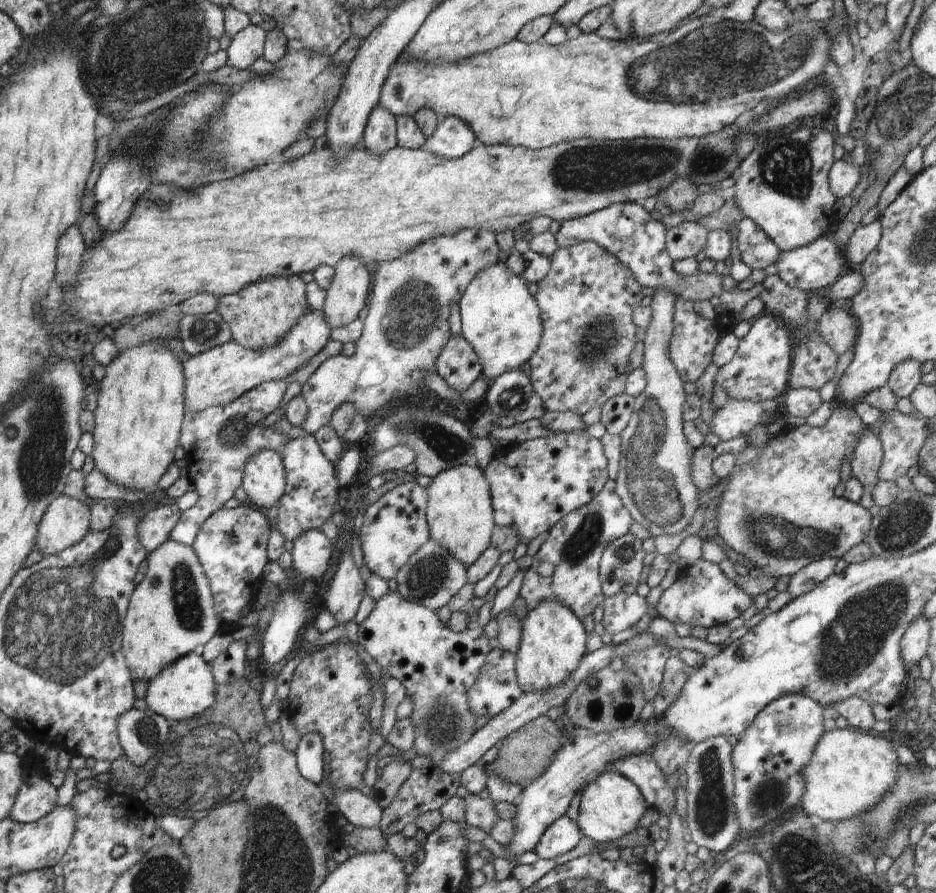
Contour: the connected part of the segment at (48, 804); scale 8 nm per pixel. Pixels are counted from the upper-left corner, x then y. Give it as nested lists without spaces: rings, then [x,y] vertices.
[[[22,753],[24,761],[23,783],[15,798],[9,817],[16,822],[33,823],[56,807],[56,790],[44,772],[42,756]]]

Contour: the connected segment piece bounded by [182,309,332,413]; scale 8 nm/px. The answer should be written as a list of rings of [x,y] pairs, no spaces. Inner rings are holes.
[[[310,309],[302,320],[288,331],[287,336],[271,349],[251,351],[232,340],[209,351],[186,357],[182,362],[185,410],[197,413],[210,407],[224,406],[263,382],[286,380],[290,373],[298,370],[304,362],[326,346],[331,339],[331,330],[324,320],[323,312]]]

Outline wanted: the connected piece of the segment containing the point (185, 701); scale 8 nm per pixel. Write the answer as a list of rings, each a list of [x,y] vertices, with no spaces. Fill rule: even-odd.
[[[187,654],[163,668],[156,678],[148,683],[145,696],[147,708],[167,719],[188,721],[201,715],[216,702],[215,685],[211,665],[202,658],[202,655]]]

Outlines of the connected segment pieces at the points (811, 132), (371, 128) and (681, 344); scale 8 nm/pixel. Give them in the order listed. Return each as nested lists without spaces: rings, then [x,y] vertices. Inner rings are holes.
[[[800,128],[786,136],[772,136],[755,144],[752,152],[740,162],[734,176],[733,198],[730,199],[741,209],[742,214],[752,219],[771,239],[782,253],[805,247],[822,235],[825,228],[832,228],[839,222],[832,208],[836,196],[829,185],[829,170],[834,164],[833,148],[835,138],[830,131],[819,128]]]
[[[376,105],[367,120],[363,141],[372,155],[380,156],[396,147],[398,141],[395,116]]]
[[[675,298],[673,333],[670,339],[669,357],[673,362],[682,382],[696,382],[706,368],[713,363],[713,356],[718,341],[718,329],[714,321],[699,316],[694,311],[696,303]]]

